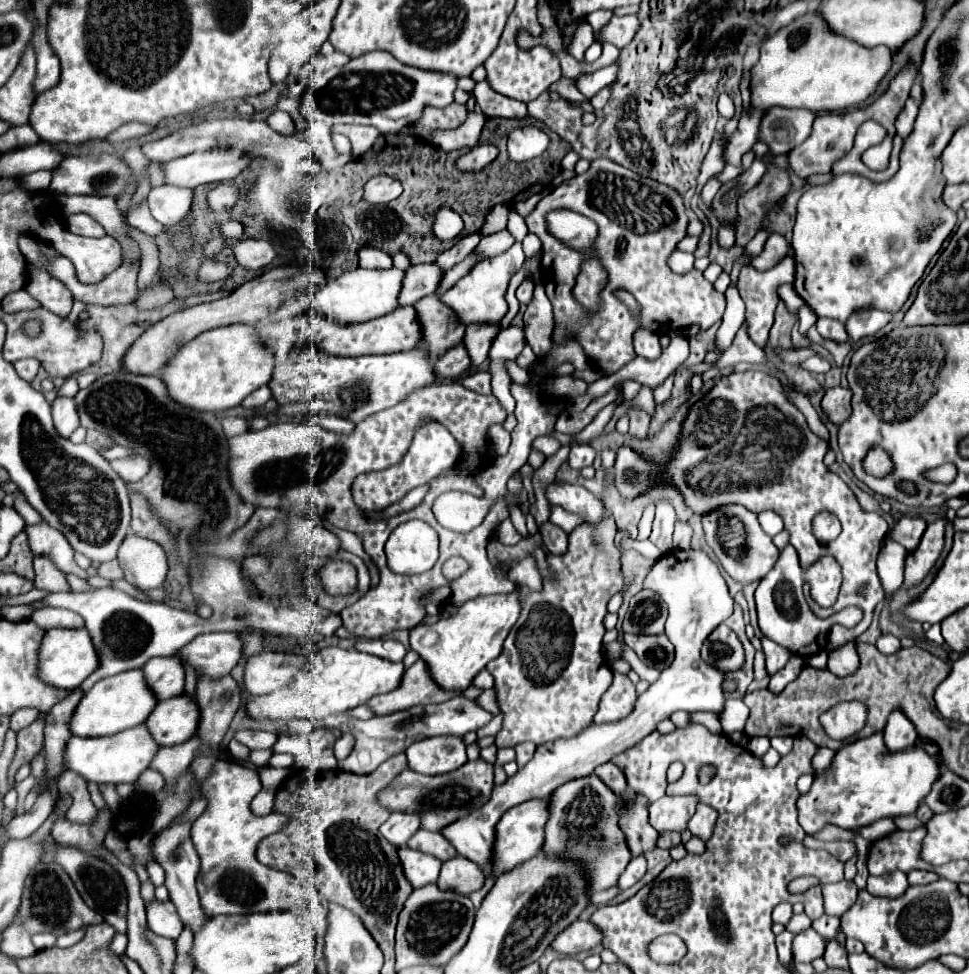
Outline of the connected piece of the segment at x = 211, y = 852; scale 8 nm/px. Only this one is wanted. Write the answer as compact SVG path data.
M217 760L217 764L213 764L211 776L207 776L205 784L201 784L201 798L207 800L207 808L191 826L191 840L201 858L201 868L199 868L199 876L197 876L197 892L199 892L201 906L209 918L217 916L217 914L249 914L249 912L275 912L275 910L293 910L293 912L305 916L309 910L309 920L315 924L315 930L325 930L323 924L327 924L327 916L325 916L327 910L325 910L325 906L319 904L319 900L317 900L317 904L313 902L311 890L303 888L297 882L297 878L293 878L291 874L261 864L255 856L257 844L265 836L279 832L287 820L287 816L281 816L275 812L267 814L267 816L255 816L251 812L249 804L259 790L261 790L259 774L255 770L251 770L249 766L235 762L235 760Z

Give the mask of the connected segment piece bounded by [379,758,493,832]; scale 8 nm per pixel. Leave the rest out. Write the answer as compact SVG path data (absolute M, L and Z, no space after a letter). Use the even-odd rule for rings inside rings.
M479 758L441 776L425 776L413 770L405 770L395 778L395 782L391 782L387 790L381 792L379 802L391 812L417 812L421 816L421 828L441 832L445 826L481 808L489 800L491 790L493 790L493 764Z

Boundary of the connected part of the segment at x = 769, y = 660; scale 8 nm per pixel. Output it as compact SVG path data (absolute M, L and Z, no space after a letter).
M761 638L761 644L763 644L763 654L765 654L765 670L767 674L773 676L773 672L779 672L787 664L791 652L787 652L787 648L781 648L769 638Z

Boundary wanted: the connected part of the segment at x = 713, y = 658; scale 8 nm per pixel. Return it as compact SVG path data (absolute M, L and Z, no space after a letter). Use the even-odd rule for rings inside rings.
M719 624L705 640L701 656L705 662L715 664L721 672L733 672L743 664L743 646L733 630L729 630L725 624Z

